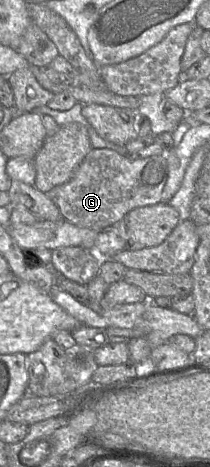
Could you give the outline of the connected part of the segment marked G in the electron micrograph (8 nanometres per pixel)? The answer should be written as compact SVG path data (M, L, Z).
M92 148L70 180L45 194L58 207L65 221L81 228L102 231L135 208L160 203L167 178L168 165L163 154L129 159L111 149Z

